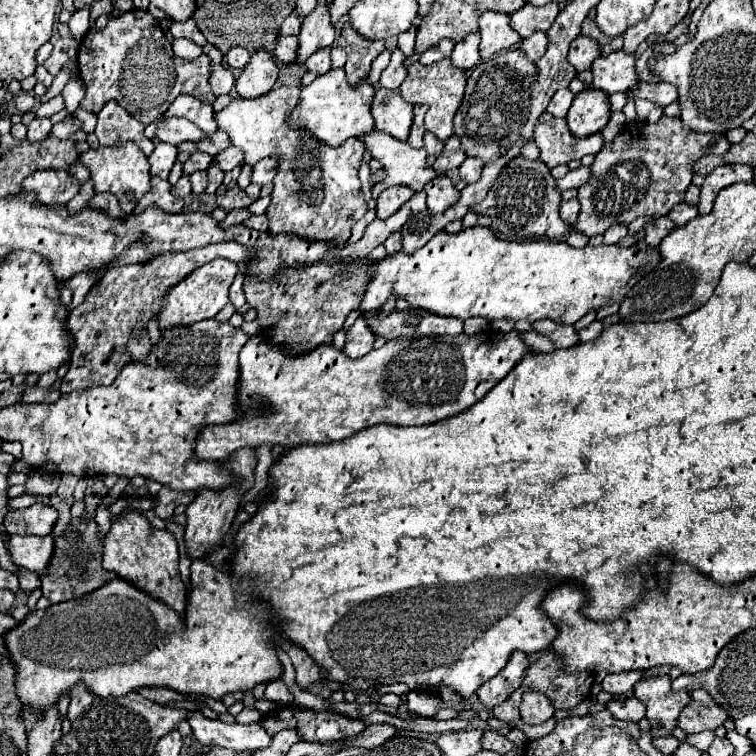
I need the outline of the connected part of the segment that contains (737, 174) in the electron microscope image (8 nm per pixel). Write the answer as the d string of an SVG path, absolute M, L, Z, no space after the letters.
M724 164L724 166L714 168L706 176L706 180L704 180L702 188L700 188L700 200L698 200L700 214L708 214L712 210L712 206L714 206L716 194L722 188L726 188L726 186L730 186L734 182L746 182L746 184L752 182L752 168L746 166L746 164L742 164L742 166Z

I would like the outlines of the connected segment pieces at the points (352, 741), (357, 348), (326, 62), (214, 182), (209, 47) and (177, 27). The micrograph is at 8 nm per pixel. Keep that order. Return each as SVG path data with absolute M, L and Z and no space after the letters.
M370 724L370 726L366 726L366 730L360 736L348 738L348 746L364 746L364 748L382 746L388 740L392 740L394 734L400 734L400 730L396 726L390 726L390 724Z
M360 316L360 318L350 326L350 330L346 332L344 352L346 352L350 358L362 358L362 356L366 356L366 354L372 350L374 338L376 338L374 332L368 328L366 320Z
M322 48L318 52L314 52L306 62L306 70L314 72L314 74L326 74L330 70L330 48Z
M210 164L210 168L208 168L208 186L206 186L206 194L214 194L216 188L222 184L222 178L224 178L224 172L222 172L216 164Z
M206 44L204 48L204 54L210 56L210 62L212 62L212 78L210 78L210 86L212 86L212 92L216 96L222 96L222 94L230 94L232 86L234 86L234 76L228 68L222 66L222 54L218 48L214 48L214 44Z
M186 20L186 22L172 22L170 26L170 32L174 38L188 38L192 42L196 42L198 46L204 46L206 44L206 38L202 36L202 32L196 28L194 20Z

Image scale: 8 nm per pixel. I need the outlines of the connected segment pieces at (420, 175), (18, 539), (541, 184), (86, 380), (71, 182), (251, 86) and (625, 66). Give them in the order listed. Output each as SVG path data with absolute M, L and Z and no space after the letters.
M372 128L370 132L366 132L366 136L362 136L362 144L366 146L366 150L370 152L370 156L374 160L378 160L382 166L384 166L384 172L386 172L386 180L382 183L378 183L372 188L372 196L377 199L380 193L388 188L388 186L396 186L396 184L404 184L404 186L410 186L412 190L424 190L424 184L430 182L432 178L438 176L438 172L434 172L428 164L426 164L426 152L420 148L410 148L406 142L400 142L400 140L394 140L392 136L386 136L384 132L378 132L376 128Z
M8 536L6 548L16 566L42 574L46 572L48 560L52 556L54 542L50 536Z
M516 156L516 160L510 160L506 168L498 174L496 184L490 188L488 196L480 202L474 204L470 210L482 216L490 216L494 220L494 230L498 230L506 240L516 240L516 242L530 242L530 240L562 240L566 232L570 232L570 224L560 218L560 192L554 188L556 180L546 164L542 160L530 160L524 156Z
M230 240L210 244L206 248L196 248L190 252L166 252L166 256L158 256L144 264L110 268L104 278L92 286L84 302L68 316L68 328L76 340L76 348L72 352L70 370L62 380L60 392L66 394L96 384L112 384L120 368L126 364L126 342L130 338L132 328L138 322L146 324L154 314L160 312L160 300L170 286L178 284L192 270L204 266L214 258L242 262L246 260L246 256L250 256L250 248L242 248L242 244Z
M38 170L24 178L22 188L34 192L44 206L66 206L78 194L80 182L66 170Z
M264 50L252 54L246 68L236 78L236 90L242 98L258 98L272 90L278 78L278 66Z
M622 50L596 58L590 68L592 86L598 90L604 90L606 94L626 92L638 80L634 72L634 62L636 58L632 54L624 54Z

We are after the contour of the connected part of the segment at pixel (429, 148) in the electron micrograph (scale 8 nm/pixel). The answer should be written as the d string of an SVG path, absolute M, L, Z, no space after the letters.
M430 132L424 134L424 150L428 152L428 160L430 160L430 164L438 158L438 154L442 152L442 148L444 148L444 144L442 144L440 140L436 140L434 134L430 134Z

